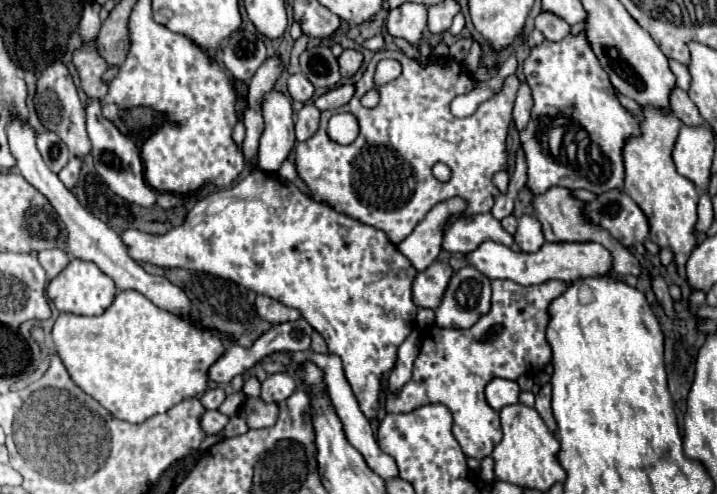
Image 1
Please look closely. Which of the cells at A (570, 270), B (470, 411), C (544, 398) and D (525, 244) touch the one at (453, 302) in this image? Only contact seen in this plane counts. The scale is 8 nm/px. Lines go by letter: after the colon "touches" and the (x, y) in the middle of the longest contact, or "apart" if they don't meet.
A: touches (480, 272)
B: touches (476, 322)
C: apart
D: apart

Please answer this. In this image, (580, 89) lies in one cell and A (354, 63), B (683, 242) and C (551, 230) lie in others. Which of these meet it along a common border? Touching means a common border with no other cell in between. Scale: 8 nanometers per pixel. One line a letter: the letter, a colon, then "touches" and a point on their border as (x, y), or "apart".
A: apart
B: touches (621, 154)
C: touches (553, 186)

